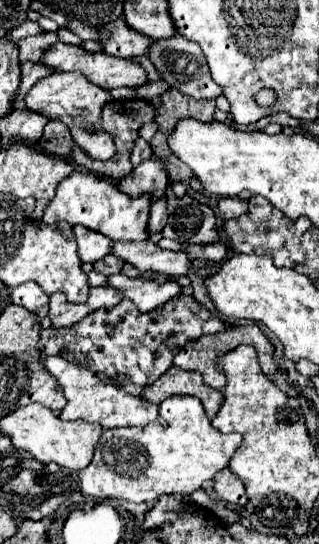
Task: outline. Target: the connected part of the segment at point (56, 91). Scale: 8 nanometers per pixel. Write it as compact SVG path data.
M54 72L42 80L38 80L30 92L26 94L26 108L38 114L44 114L48 120L62 120L76 116L74 120L74 142L86 152L92 160L110 160L116 154L112 136L102 130L100 110L110 100L110 94L98 86L92 86L80 72Z

